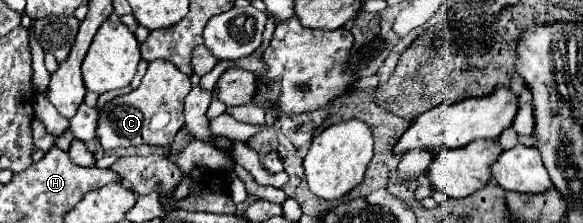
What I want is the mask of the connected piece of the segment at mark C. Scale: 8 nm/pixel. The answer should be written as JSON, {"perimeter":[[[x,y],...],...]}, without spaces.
{"perimeter":[[[152,61],[138,89],[128,95],[114,97],[98,111],[96,139],[104,151],[116,147],[138,147],[138,145],[162,145],[170,147],[176,133],[184,125],[184,97],[190,91],[190,77],[168,61]]]}

